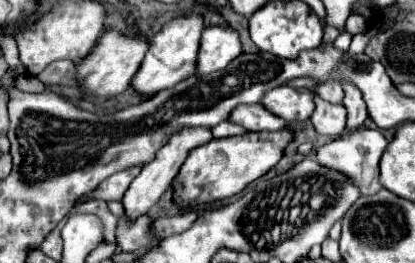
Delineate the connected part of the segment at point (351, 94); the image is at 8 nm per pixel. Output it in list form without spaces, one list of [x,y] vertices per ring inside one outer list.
[[[342,83],[342,89],[344,89],[344,101],[342,105],[346,107],[348,111],[348,129],[356,129],[358,125],[362,125],[368,117],[368,111],[366,111],[366,103],[362,99],[362,93],[358,93],[356,85],[352,83]]]

